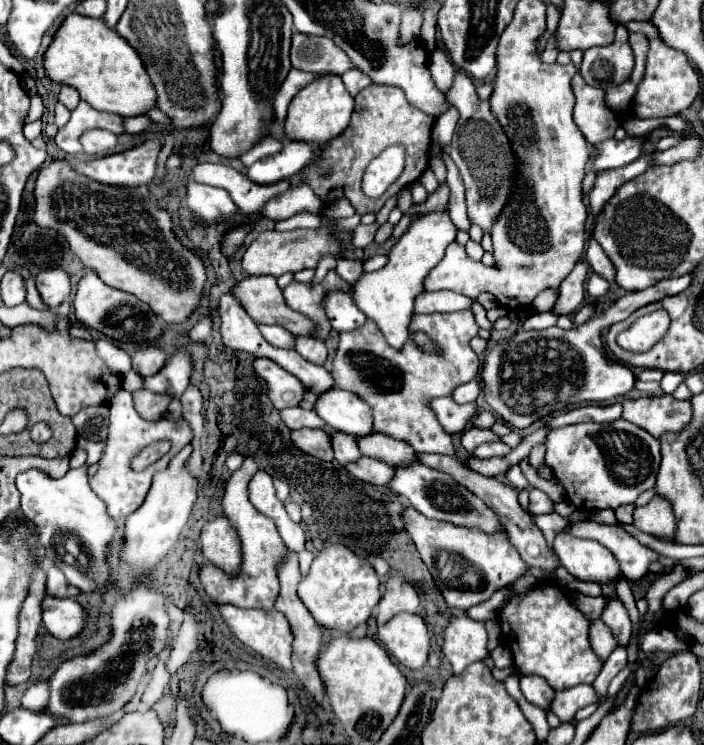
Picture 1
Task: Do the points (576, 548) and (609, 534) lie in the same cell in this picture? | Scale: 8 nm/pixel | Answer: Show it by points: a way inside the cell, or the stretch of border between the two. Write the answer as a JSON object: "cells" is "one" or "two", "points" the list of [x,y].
{"cells":"two","points":[[564,531],[565,533],[573,535],[573,537],[600,541],[619,560],[620,566],[622,567],[622,570],[624,572],[624,576]]}

